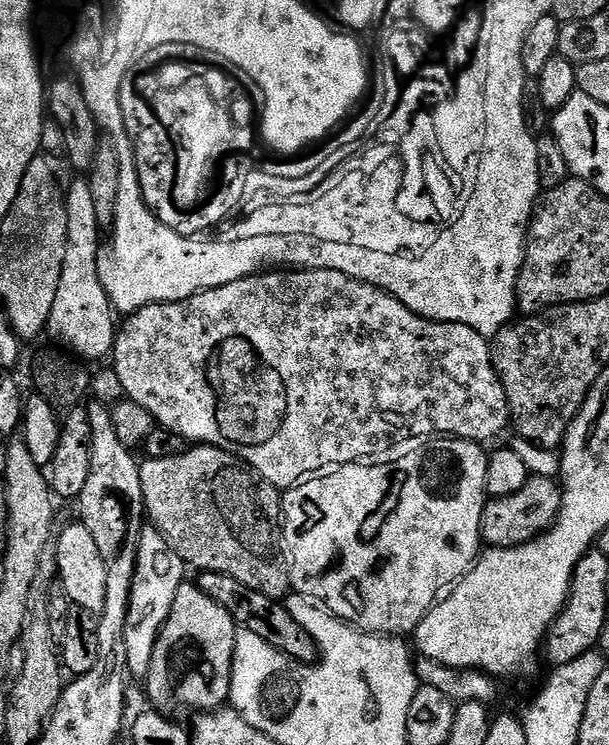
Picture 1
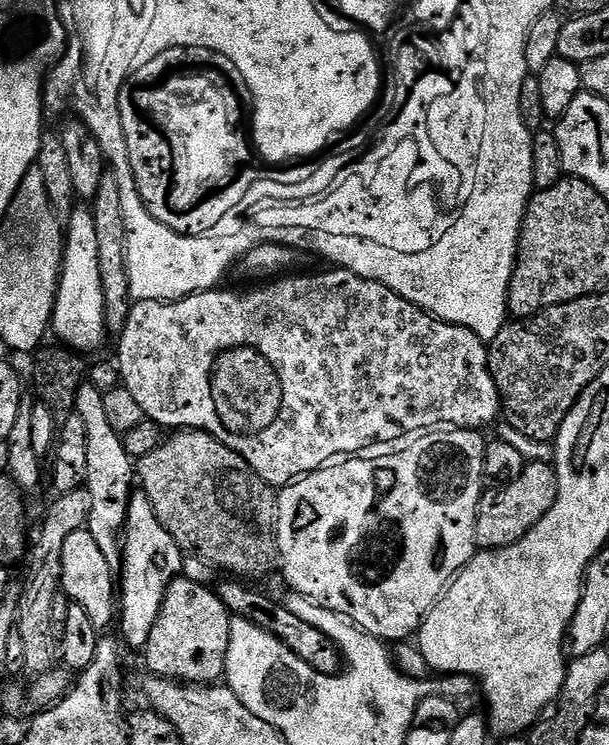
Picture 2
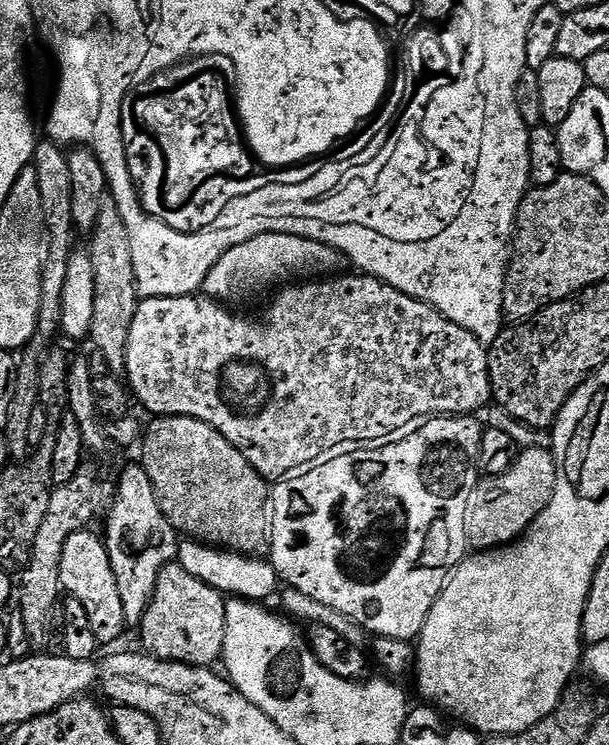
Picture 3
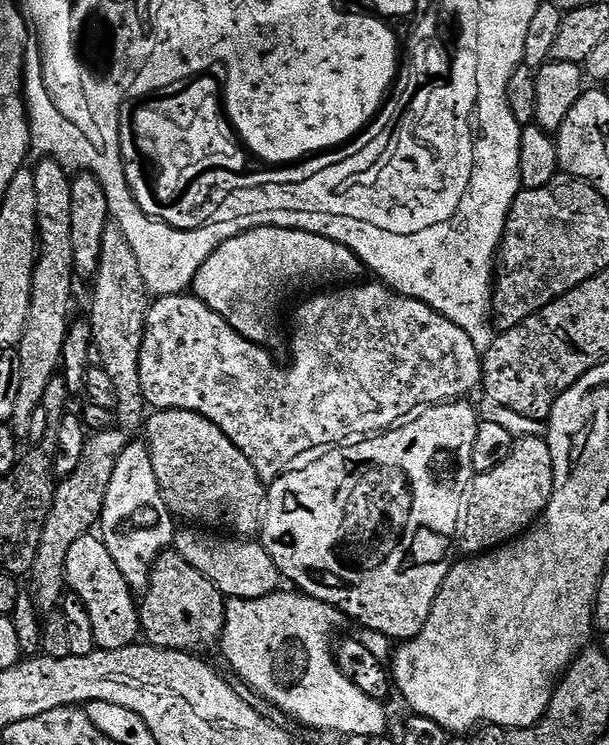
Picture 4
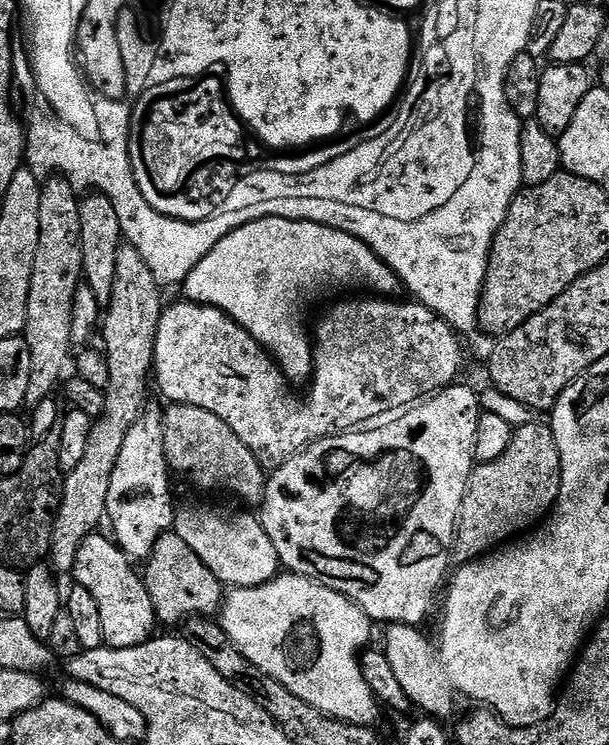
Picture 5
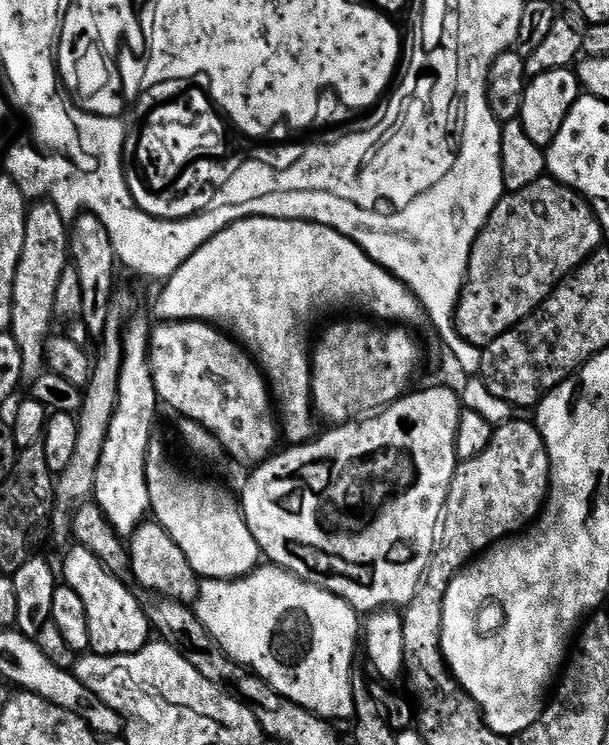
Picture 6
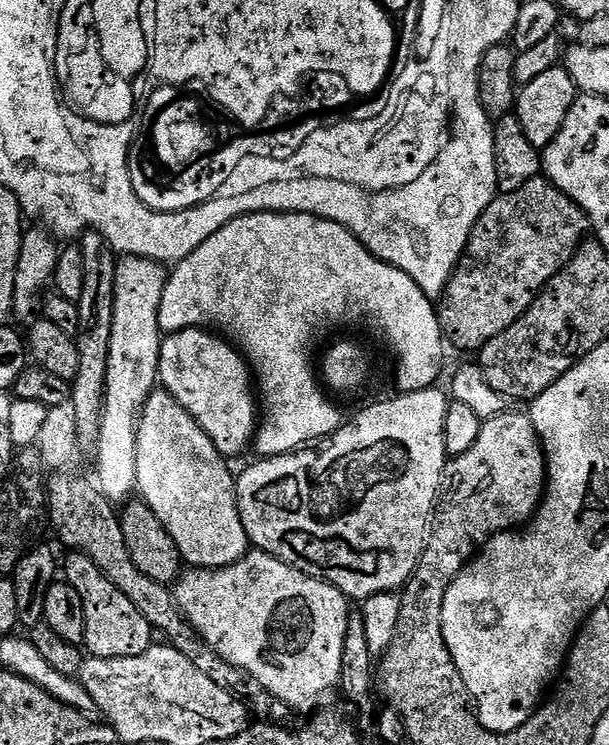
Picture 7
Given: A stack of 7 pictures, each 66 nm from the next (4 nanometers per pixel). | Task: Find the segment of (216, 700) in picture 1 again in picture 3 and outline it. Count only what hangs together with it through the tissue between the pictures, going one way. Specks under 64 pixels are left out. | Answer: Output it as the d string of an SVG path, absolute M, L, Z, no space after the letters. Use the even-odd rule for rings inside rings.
M179 562L161 570L160 582L139 622L143 647L159 660L173 660L195 668L206 668L224 655L226 596L190 574Z

